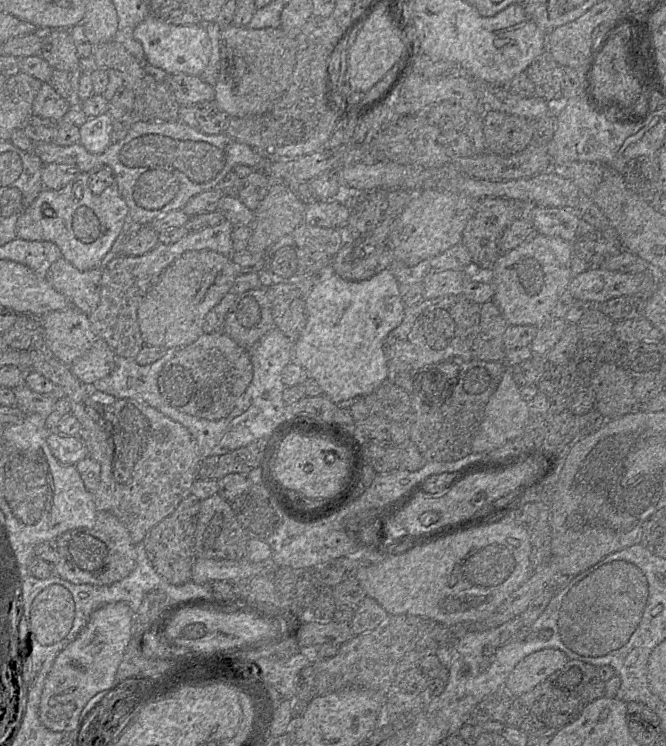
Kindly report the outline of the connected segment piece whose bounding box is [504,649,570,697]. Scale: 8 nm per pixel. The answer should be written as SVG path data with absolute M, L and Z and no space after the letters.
M542 649L523 658L511 671L504 689L513 697L531 691L570 659L558 649Z

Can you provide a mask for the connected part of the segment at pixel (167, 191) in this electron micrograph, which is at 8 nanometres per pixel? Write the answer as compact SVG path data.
M134 120L134 124L131 126L128 134L121 140L118 142L112 142L109 147L102 153L99 154L92 154L90 152L88 152L80 143L76 143L74 145L71 146L60 146L58 144L56 144L55 142L36 142L33 145L33 149L32 149L32 153L34 153L37 157L39 157L39 159L41 159L41 161L44 164L50 164L50 163L57 163L57 164L67 164L70 166L75 166L76 168L78 168L79 170L81 170L82 172L88 172L92 169L95 169L97 167L107 167L109 168L112 173L114 174L116 181L117 181L117 185L118 185L118 190L119 193L121 195L121 197L123 198L123 200L125 201L125 203L128 206L128 210L129 210L129 223L131 223L133 226L146 226L149 225L152 221L154 221L155 219L157 219L158 217L164 216L167 213L174 211L174 210L181 210L183 209L183 207L186 205L186 203L189 201L189 199L199 193L202 193L204 191L213 189L215 187L218 187L218 185L220 184L220 182L223 180L223 178L226 176L226 174L230 171L232 171L234 169L234 167L236 165L239 164L244 164L247 165L249 167L252 167L254 170L260 170L263 171L265 173L267 173L267 163L272 163L272 162L268 162L267 160L265 160L255 149L253 149L251 146L245 144L245 143L241 143L233 138L231 138L230 136L228 136L226 133L221 133L221 134L204 134L202 133L198 128L192 128L190 126L188 126L186 123L183 123L181 121L176 121L176 122L146 122L146 121L142 121L142 120Z

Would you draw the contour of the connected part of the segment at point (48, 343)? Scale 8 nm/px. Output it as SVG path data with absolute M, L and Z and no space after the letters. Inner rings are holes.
M73 306L43 316L45 348L67 366L84 355L96 340L89 315Z

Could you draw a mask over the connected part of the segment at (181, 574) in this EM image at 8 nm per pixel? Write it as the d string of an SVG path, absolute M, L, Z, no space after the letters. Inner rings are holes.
M193 494L185 497L169 516L155 525L146 534L143 543L148 559L155 571L168 583L182 585L191 580L195 557L195 530L200 500Z

